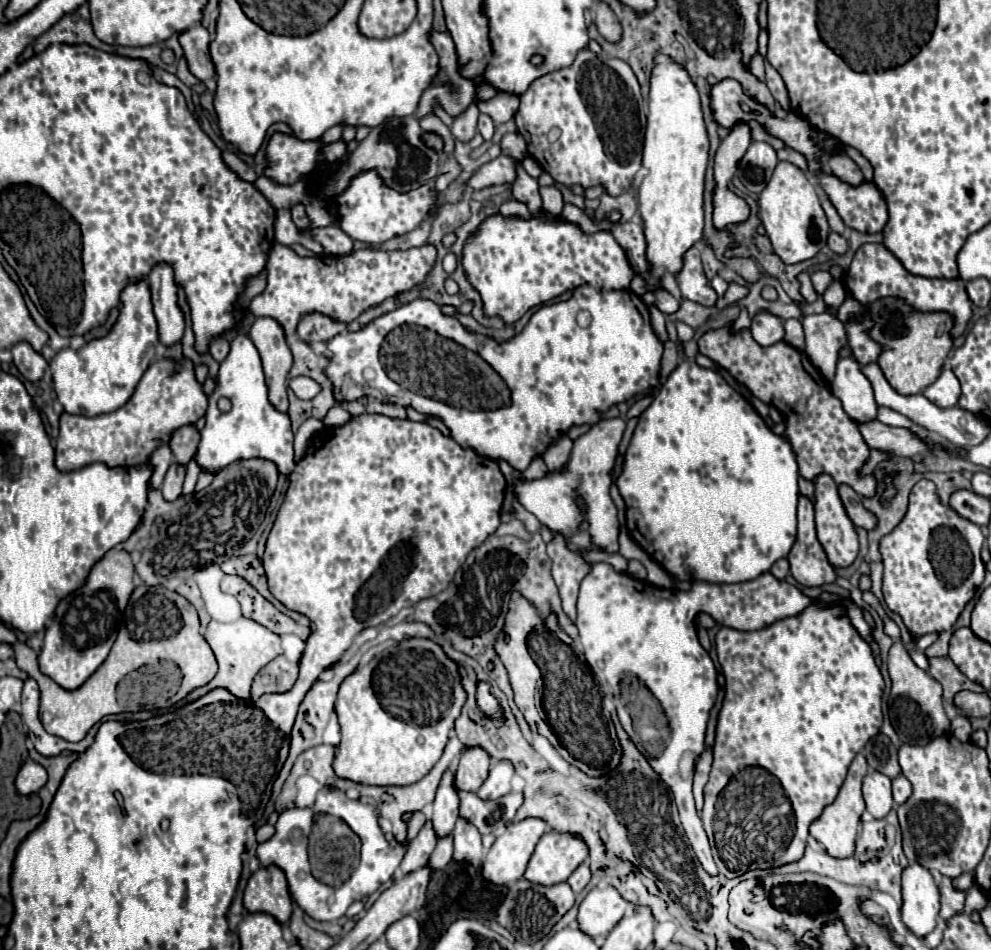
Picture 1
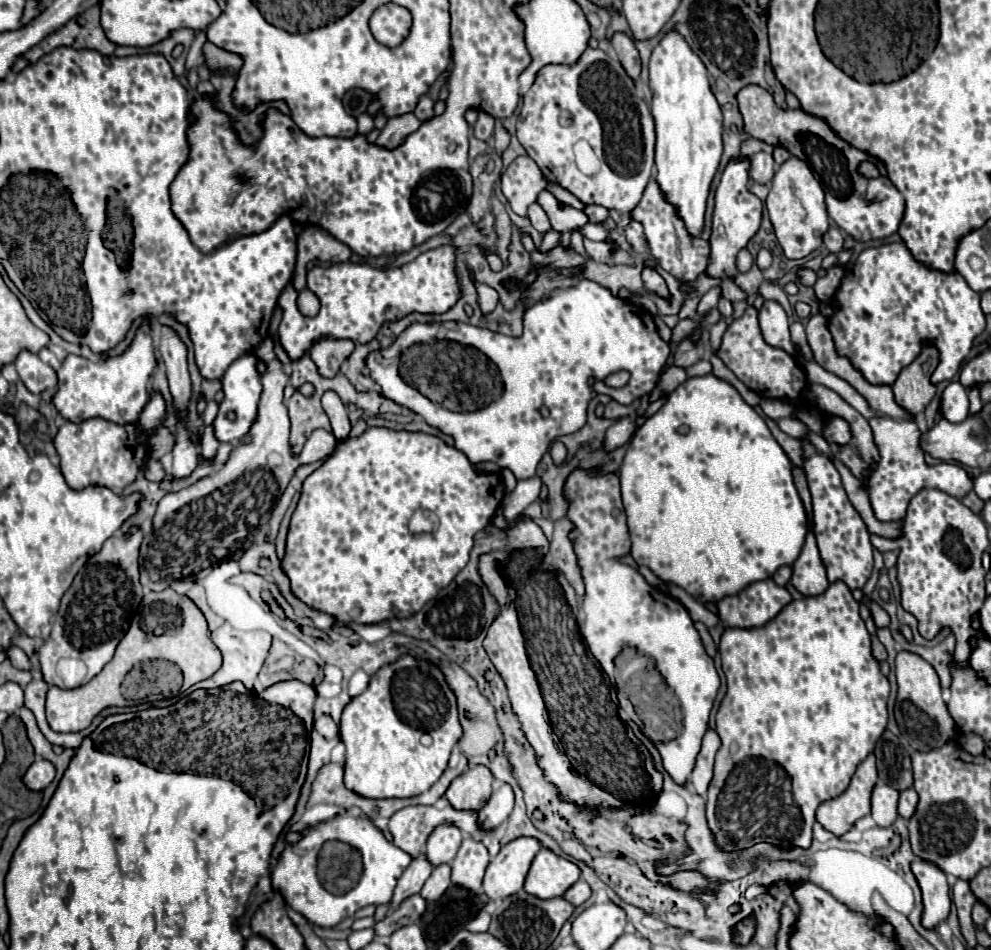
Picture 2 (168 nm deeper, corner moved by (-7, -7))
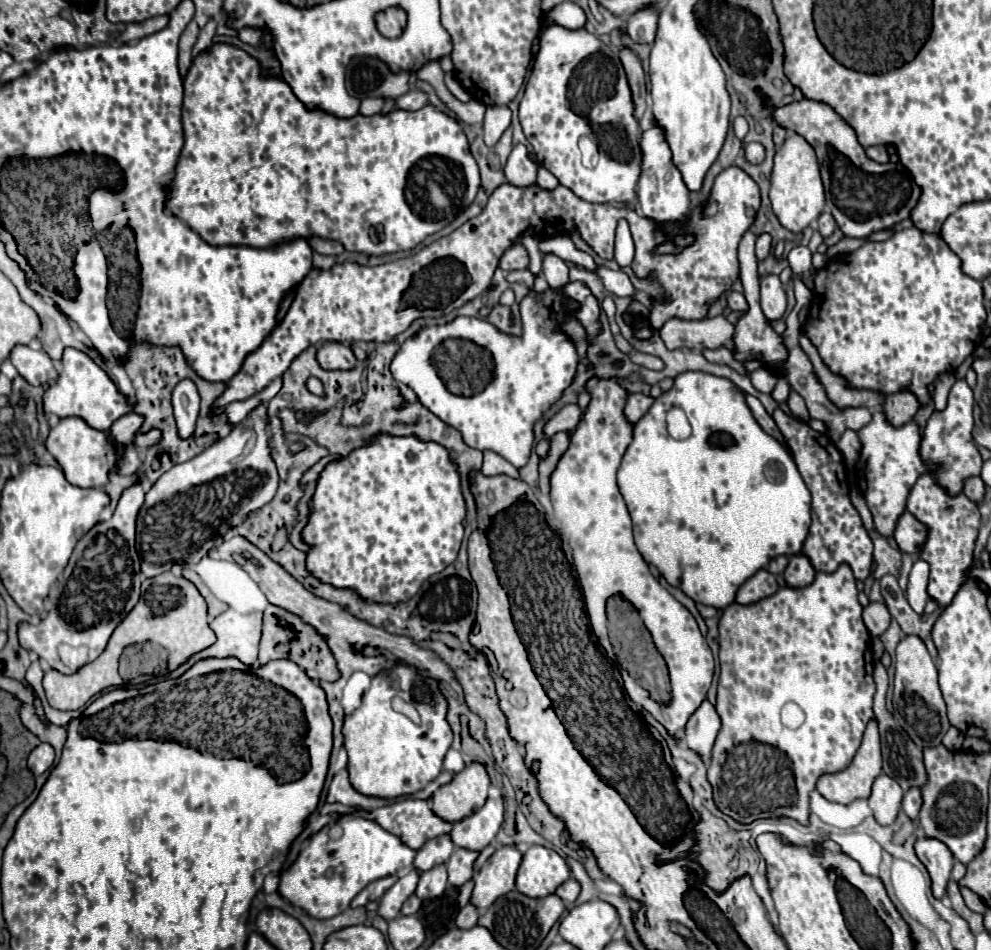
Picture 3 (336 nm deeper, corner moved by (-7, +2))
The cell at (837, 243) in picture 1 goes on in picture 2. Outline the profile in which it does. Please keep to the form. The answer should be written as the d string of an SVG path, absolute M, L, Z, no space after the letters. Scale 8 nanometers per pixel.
M831 224L829 230L823 234L823 244L833 254L837 254L839 250L843 250L843 234L841 234L841 230L835 224Z

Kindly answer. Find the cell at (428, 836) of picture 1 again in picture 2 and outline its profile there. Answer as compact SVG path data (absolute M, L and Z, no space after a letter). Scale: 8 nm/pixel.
M421 854L421 858L415 858L415 860L411 862L411 866L403 872L403 876L401 876L399 882L397 882L397 888L395 888L393 898L391 898L391 906L395 908L395 906L399 906L405 898L421 892L421 888L423 888L425 880L429 878L431 870L433 870L433 866L427 862L425 854Z

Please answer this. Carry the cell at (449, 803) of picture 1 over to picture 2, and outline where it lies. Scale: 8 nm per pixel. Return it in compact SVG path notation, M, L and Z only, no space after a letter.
M437 826L437 830L433 830L433 834L427 840L427 850L425 856L431 862L431 866L439 866L439 864L449 864L459 846L461 846L461 832L455 826Z

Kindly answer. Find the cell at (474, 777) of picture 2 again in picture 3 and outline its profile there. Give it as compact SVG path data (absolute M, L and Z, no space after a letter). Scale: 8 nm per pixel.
M469 763L447 785L441 785L431 797L431 809L445 821L459 821L477 811L489 789L489 775L483 765Z

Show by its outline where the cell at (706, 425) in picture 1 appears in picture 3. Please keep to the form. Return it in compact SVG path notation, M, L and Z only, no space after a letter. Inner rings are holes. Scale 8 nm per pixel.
M685 371L679 373L675 377L675 385L665 391L661 397L655 399L653 407L649 407L649 411L635 423L633 427L633 441L627 447L625 455L623 455L623 463L619 467L617 473L617 483L619 483L619 491L629 507L629 515L633 519L633 535L635 535L635 545L639 549L639 553L643 555L643 559L651 565L657 567L657 571L667 579L669 585L679 587L687 597L691 597L695 603L703 603L703 605L711 605L717 609L725 609L727 605L731 605L735 601L735 593L737 589L749 579L753 577L753 573L757 573L759 569L767 567L771 559L785 555L791 557L795 553L801 551L801 545L807 537L809 525L811 525L811 493L805 487L795 461L791 459L791 455L785 451L785 447L773 439L771 435L767 435L755 421L753 413L749 413L749 405L745 405L745 393L729 379L725 377L717 377L705 371ZM671 407L681 407L687 413L687 419L693 427L693 433L689 439L685 441L677 441L667 433L665 427L665 415Z

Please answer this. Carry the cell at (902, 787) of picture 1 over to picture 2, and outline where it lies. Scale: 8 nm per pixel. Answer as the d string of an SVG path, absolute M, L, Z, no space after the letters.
M909 788L909 790L905 790L905 792L901 792L901 796L899 796L899 814L905 818L905 820L909 820L911 816L913 816L913 812L915 812L915 808L917 808L917 792L913 790L913 788Z

